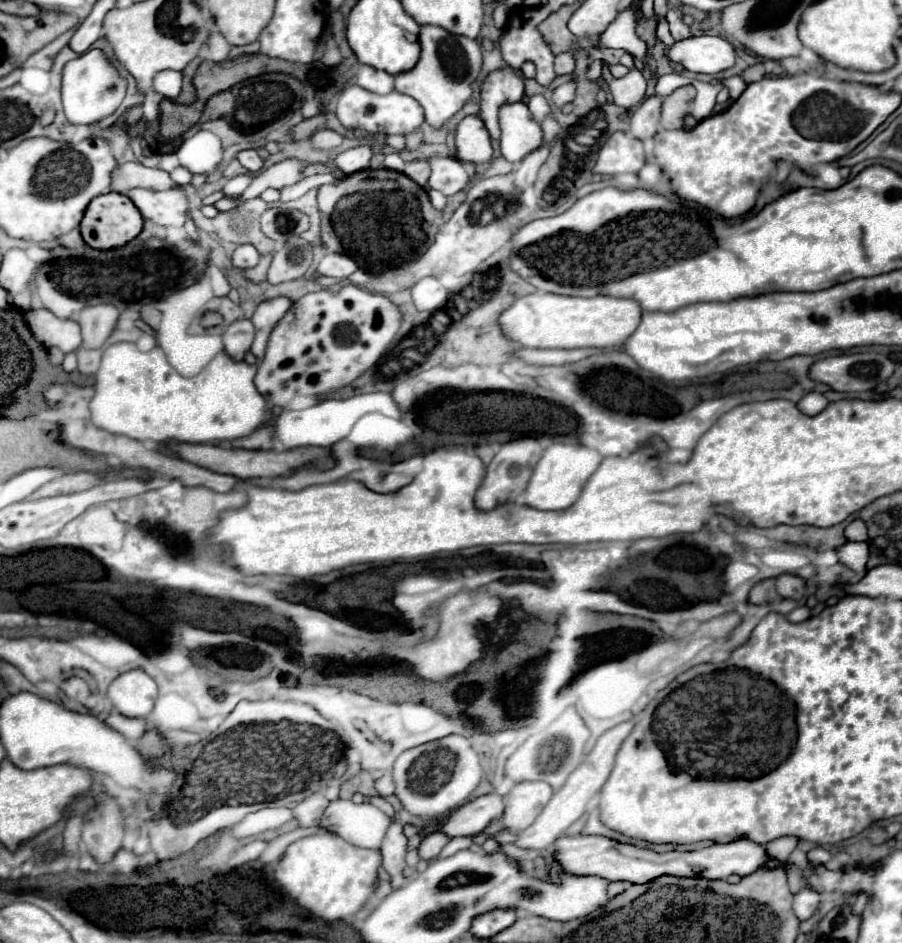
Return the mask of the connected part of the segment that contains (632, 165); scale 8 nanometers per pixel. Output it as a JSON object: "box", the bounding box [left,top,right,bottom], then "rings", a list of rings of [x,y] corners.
{"box":[595,132,645,176],"rings":[[[615,132],[611,134],[603,148],[599,150],[599,158],[595,164],[595,172],[597,174],[607,174],[607,176],[615,176],[615,174],[637,174],[643,164],[645,164],[645,150],[643,150],[643,142],[637,138],[627,138],[627,132]]]}

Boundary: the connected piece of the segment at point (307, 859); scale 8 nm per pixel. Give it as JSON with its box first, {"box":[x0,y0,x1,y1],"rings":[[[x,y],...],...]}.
{"box":[275,834,381,920],"rings":[[[313,834],[291,842],[277,862],[275,882],[297,906],[309,910],[323,920],[341,920],[357,914],[377,890],[381,852],[357,848],[335,834]]]}

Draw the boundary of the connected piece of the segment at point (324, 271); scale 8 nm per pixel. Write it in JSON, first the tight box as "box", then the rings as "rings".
{"box":[313,254,357,278],"rings":[[[327,254],[327,256],[319,262],[313,278],[319,278],[319,276],[347,278],[347,276],[353,274],[355,270],[357,270],[357,264],[355,264],[353,258],[349,258],[349,256],[345,256],[345,254]]]}

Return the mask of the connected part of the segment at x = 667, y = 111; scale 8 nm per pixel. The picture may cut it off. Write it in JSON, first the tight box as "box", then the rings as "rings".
{"box":[661,86,695,130],"rings":[[[683,86],[683,88],[675,90],[673,94],[665,96],[663,112],[661,112],[661,128],[665,128],[665,130],[681,128],[693,98],[695,98],[695,88],[691,88],[691,86]]]}

